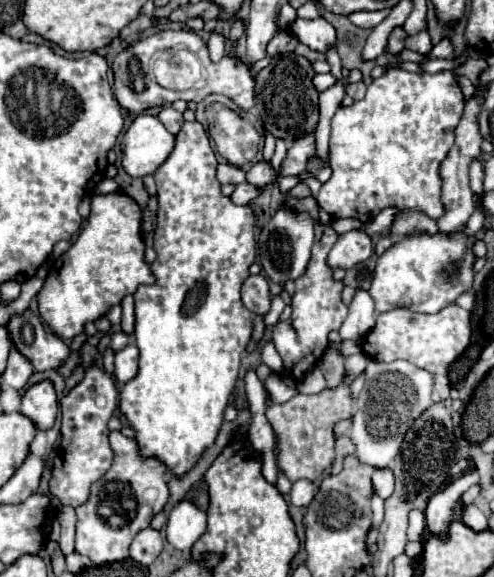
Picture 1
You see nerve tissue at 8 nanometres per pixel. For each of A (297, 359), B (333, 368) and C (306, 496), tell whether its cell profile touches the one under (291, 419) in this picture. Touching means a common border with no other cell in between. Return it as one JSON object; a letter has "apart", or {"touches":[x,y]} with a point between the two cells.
{"A":"apart","B":{"touches":[335,387]},"C":{"touches":[306,479]}}

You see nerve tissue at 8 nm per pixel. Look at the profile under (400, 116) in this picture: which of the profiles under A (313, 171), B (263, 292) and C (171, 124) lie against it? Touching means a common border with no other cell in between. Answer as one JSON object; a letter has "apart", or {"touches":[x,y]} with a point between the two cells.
{"A":{"touches":[331,172]},"B":"apart","C":"apart"}

